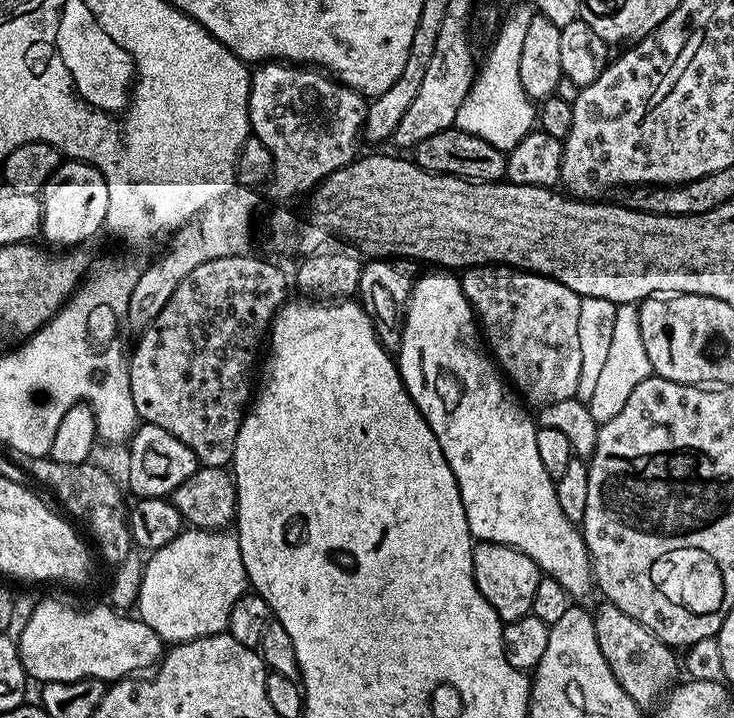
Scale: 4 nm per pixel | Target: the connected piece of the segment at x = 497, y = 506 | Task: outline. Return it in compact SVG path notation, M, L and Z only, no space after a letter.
M428 270L425 276L424 273L417 275L416 282L412 285L408 306L404 309L404 329L402 330L402 342L398 353L398 367L414 406L418 406L418 410L422 414L422 418L426 418L430 430L434 430L434 438L438 438L438 446L442 446L442 454L446 458L450 470L454 470L454 478L460 487L462 506L466 510L466 522L470 526L473 541L485 540L486 542L505 544L511 548L522 550L522 554L534 558L534 562L543 575L557 580L568 591L569 596L573 598L588 596L591 592L594 592L592 560L588 556L584 533L577 525L570 522L570 518L566 518L566 514L562 514L562 506L558 506L556 481L550 478L550 474L546 474L546 466L542 466L542 458L538 454L538 438L536 437L537 421L534 419L533 413L531 416L527 412L529 409L518 399L517 393L513 391L509 381L502 375L495 359L486 351L486 344L478 327L476 313L472 311L470 302L462 290L459 275L448 270Z

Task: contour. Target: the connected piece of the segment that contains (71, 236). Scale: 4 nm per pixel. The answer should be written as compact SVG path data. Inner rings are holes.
M74 159L61 163L45 182L39 198L40 236L45 245L68 250L83 245L80 244L83 240L90 239L96 231L104 228L106 210L110 206L110 190L106 190L106 178L102 178L92 164Z

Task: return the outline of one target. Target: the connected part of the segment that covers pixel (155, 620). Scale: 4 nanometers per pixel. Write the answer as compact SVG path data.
M189 527L180 531L174 542L166 542L166 546L155 549L149 556L143 565L138 616L146 622L146 626L150 626L150 630L154 630L154 634L173 645L213 636L227 629L234 602L238 602L238 598L242 598L249 587L246 566L242 562L242 550L235 531L208 532L205 528Z

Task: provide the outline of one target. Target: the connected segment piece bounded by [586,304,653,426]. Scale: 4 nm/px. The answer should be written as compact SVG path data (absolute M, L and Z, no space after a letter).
M636 304L619 305L614 314L614 330L610 341L610 350L606 357L594 394L586 401L590 414L594 414L594 422L597 426L610 422L622 406L630 398L630 393L638 382L642 382L647 376L653 375L650 366L650 358L646 358L646 346L642 346L642 326L640 325L640 310Z

